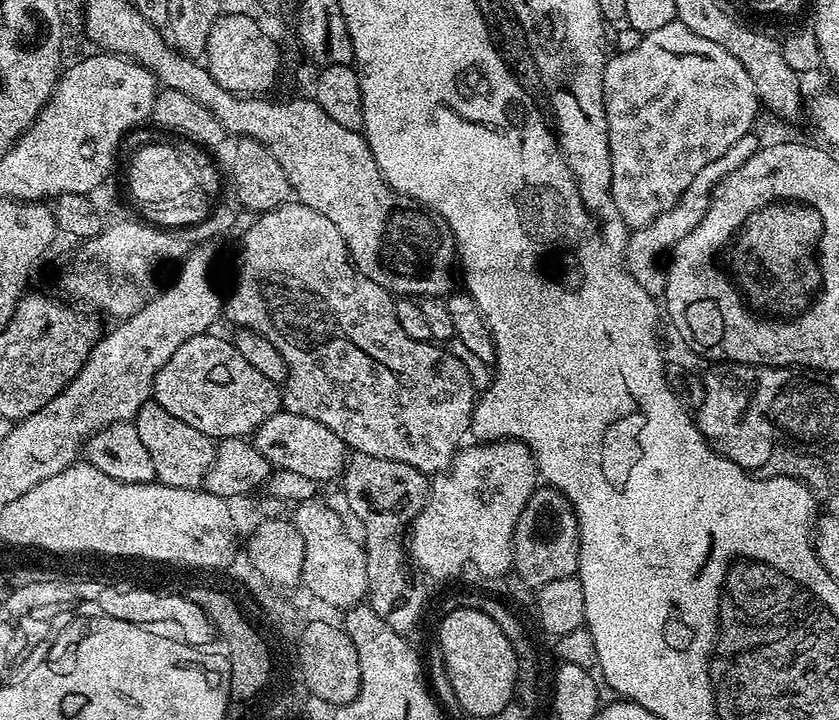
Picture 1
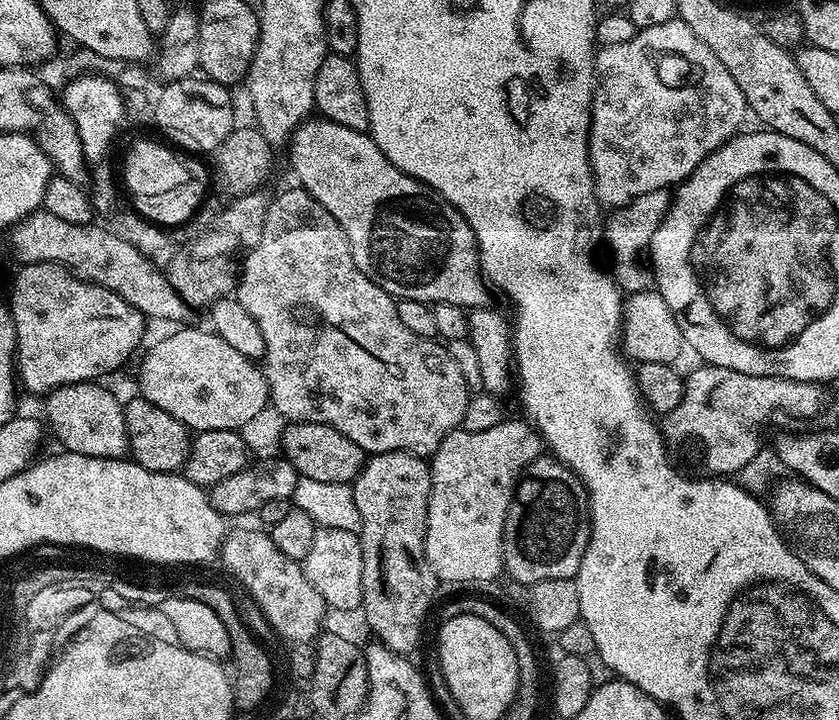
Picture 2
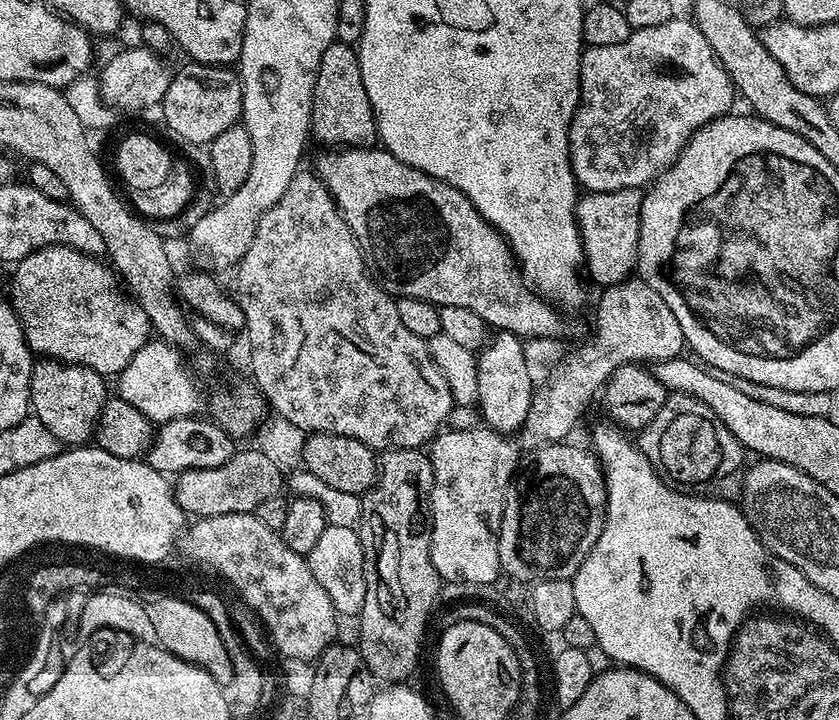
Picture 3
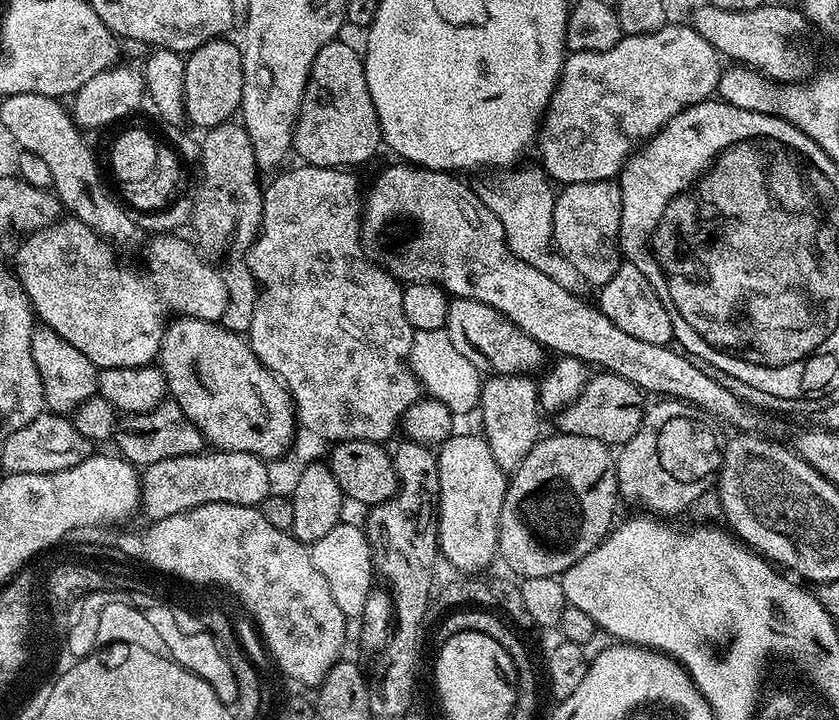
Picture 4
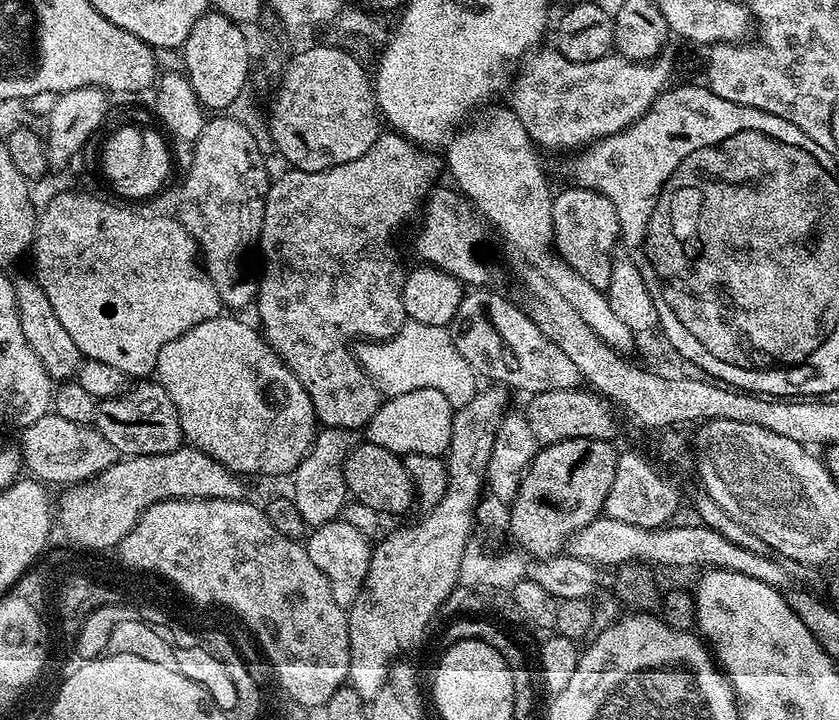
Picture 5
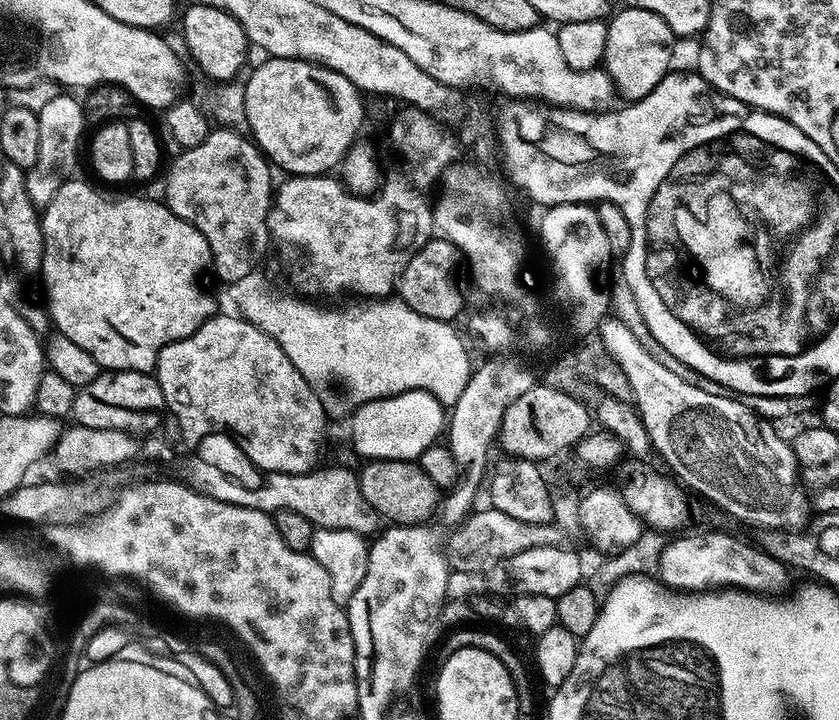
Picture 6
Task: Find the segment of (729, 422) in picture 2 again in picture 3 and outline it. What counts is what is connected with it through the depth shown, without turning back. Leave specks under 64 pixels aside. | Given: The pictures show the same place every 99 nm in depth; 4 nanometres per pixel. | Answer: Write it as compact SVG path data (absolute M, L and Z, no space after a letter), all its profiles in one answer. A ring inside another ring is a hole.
M669 395L638 437L640 437L640 440L638 439L640 452L652 463L653 470L660 475L661 480L681 490L700 490L716 476L735 476L745 463L746 449L738 442L738 438L734 438L734 434L730 434L730 430L722 426L722 422L714 414L714 410L710 410L710 406L706 406L693 396Z

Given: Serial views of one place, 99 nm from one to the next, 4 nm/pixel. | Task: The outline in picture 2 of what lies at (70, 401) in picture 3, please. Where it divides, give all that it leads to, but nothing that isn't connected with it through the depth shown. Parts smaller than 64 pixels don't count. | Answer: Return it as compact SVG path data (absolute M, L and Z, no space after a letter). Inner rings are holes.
M103 383L67 384L55 388L43 397L43 419L46 424L48 419L48 424L63 451L86 454L90 458L118 460L129 455L124 404L116 401L115 394L107 392L100 384Z

